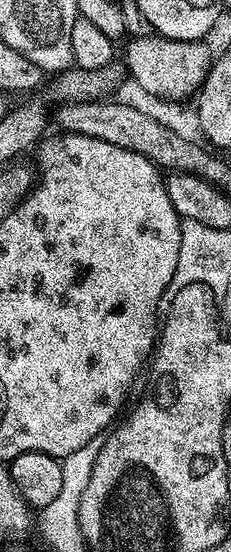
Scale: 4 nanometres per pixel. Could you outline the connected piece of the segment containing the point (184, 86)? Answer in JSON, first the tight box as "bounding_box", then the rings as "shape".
{"bounding_box":[127,34,214,100],"shape":[[[159,34],[138,36],[127,41],[128,72],[132,80],[148,96],[157,96],[160,100],[184,100],[187,96],[195,97],[204,86],[208,71],[214,63],[214,52],[207,48],[204,40],[175,40]]]}

